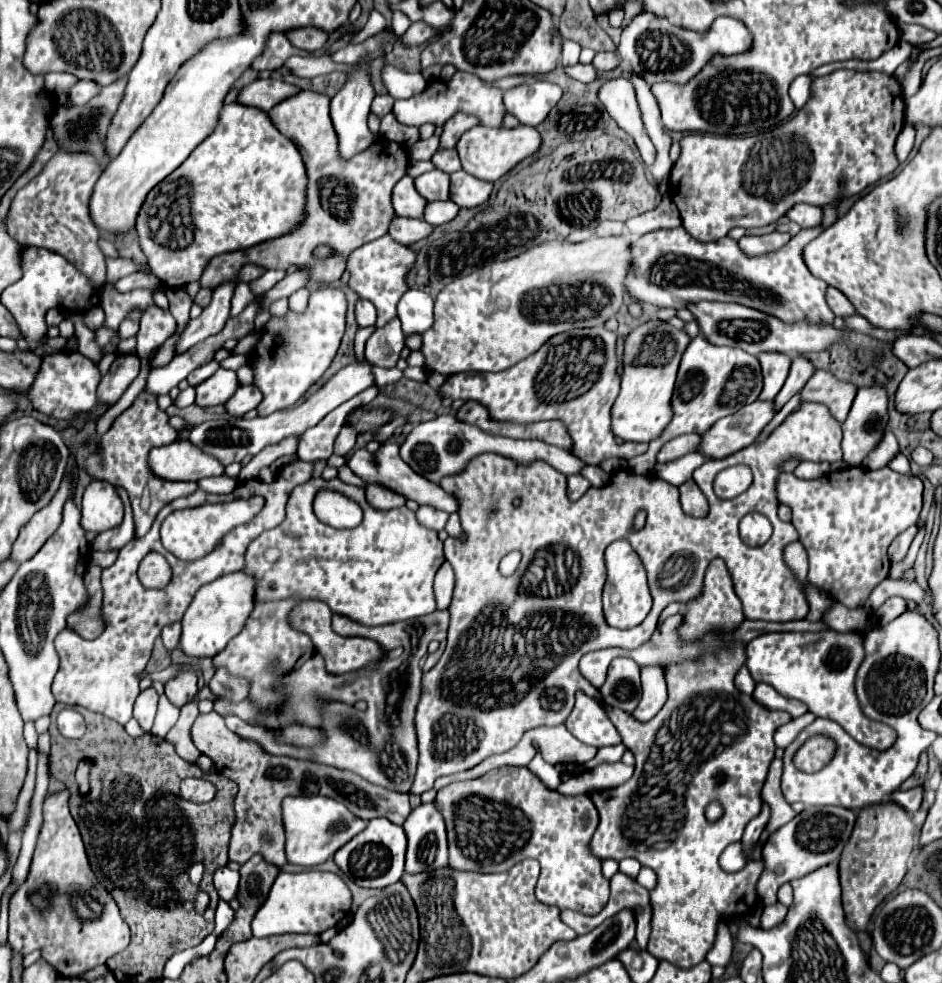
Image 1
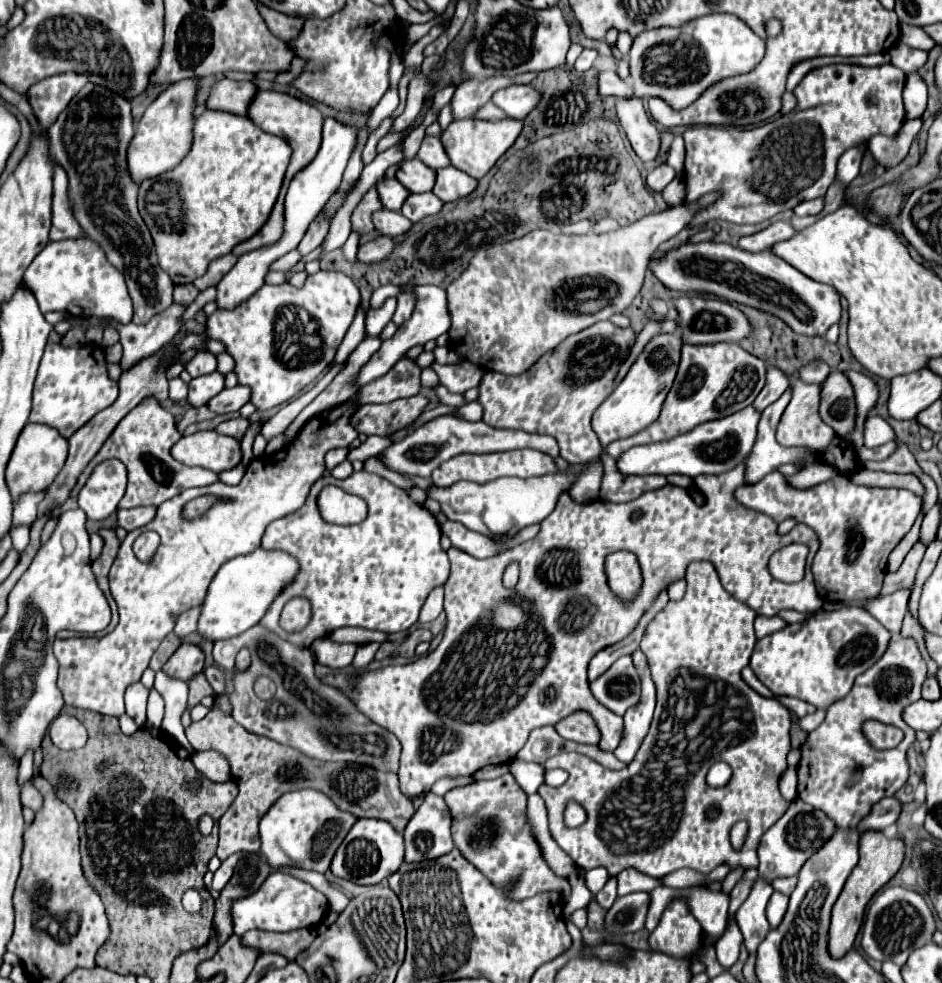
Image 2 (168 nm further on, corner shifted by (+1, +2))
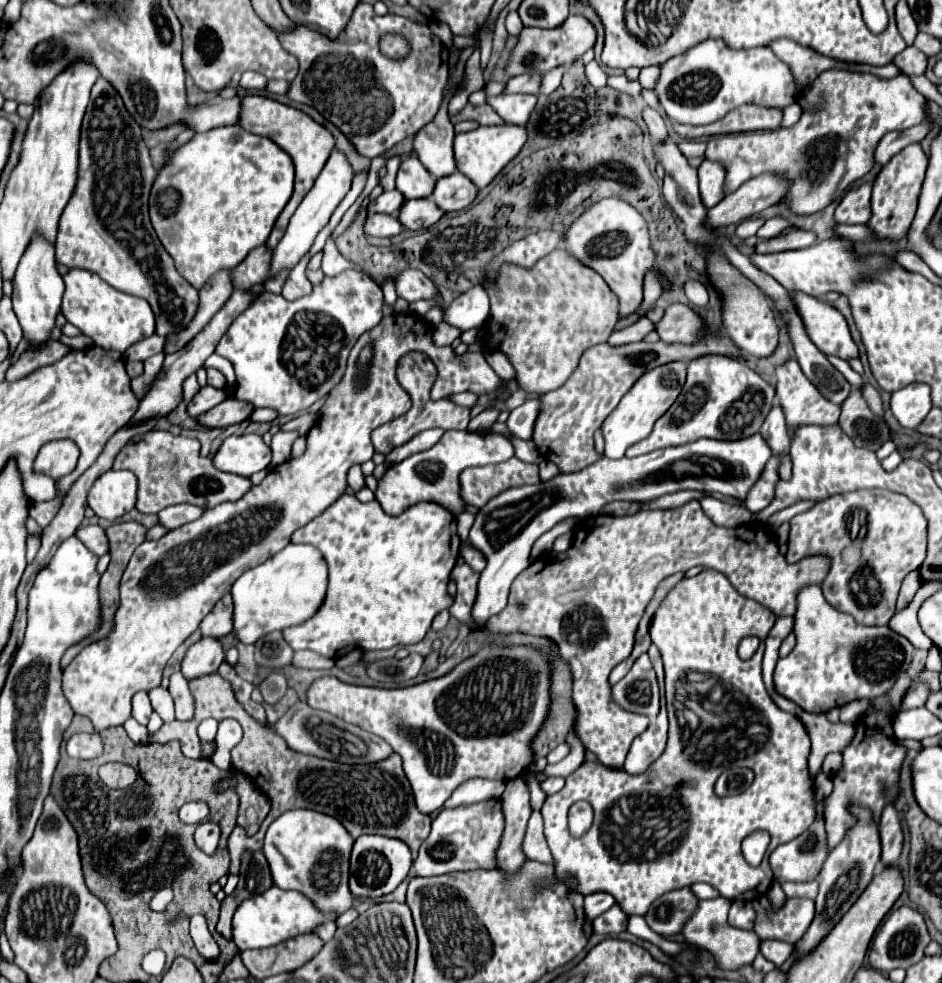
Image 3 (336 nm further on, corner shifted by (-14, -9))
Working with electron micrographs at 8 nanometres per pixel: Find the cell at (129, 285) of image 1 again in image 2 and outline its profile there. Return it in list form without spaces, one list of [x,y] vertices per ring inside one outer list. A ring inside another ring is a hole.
[[[64,239],[46,243],[46,247],[26,269],[22,281],[22,285],[36,297],[42,313],[68,311],[76,317],[132,317],[132,303],[126,291],[124,275],[108,263],[104,249],[92,239]]]

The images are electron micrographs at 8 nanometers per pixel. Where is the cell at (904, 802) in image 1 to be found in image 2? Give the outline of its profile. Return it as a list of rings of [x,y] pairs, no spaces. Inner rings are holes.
[[[882,799],[880,803],[876,803],[876,807],[872,807],[872,811],[858,823],[860,831],[866,829],[886,829],[888,825],[896,823],[896,819],[900,817],[902,811],[902,803],[898,799]]]

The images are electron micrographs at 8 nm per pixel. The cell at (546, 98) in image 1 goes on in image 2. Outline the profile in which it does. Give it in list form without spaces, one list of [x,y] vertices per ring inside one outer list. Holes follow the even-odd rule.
[[[510,85],[506,89],[496,91],[492,101],[512,119],[526,119],[532,109],[540,103],[542,95],[532,85]]]

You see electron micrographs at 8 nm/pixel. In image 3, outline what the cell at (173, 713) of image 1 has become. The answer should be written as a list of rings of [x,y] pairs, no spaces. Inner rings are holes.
[[[159,686],[155,690],[149,690],[147,694],[149,694],[153,710],[163,718],[163,722],[173,722],[175,720],[175,708],[173,708],[173,698],[171,698],[169,690]]]

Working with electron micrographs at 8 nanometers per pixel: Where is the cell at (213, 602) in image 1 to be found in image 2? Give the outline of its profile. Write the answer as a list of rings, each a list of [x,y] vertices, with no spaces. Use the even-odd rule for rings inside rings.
[[[256,549],[248,555],[224,563],[214,575],[204,597],[196,629],[198,635],[206,641],[220,641],[242,635],[244,631],[254,627],[266,613],[272,599],[282,591],[284,583],[292,581],[292,577],[296,575],[296,567],[298,563],[296,559],[292,559],[292,555],[284,551],[276,553],[264,549]]]

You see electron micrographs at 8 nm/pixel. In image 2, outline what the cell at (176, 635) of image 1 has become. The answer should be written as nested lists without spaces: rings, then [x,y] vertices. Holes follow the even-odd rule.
[[[194,607],[194,609],[184,611],[184,613],[176,619],[174,633],[182,639],[182,637],[186,637],[188,633],[196,631],[196,619],[198,619],[198,615],[200,615],[200,607]]]

